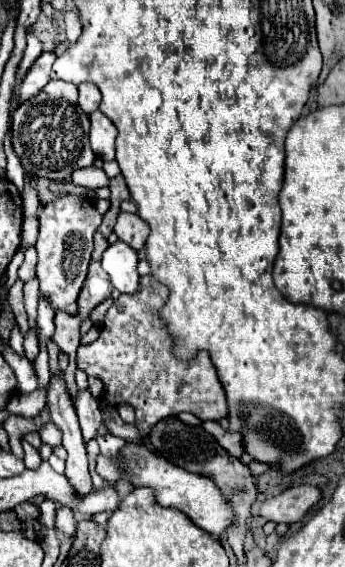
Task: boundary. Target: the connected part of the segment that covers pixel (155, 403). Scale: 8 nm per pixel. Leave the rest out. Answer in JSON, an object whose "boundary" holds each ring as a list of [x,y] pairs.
{"boundary":[[[152,275],[140,279],[136,293],[122,293],[108,309],[100,337],[94,343],[80,345],[76,351],[76,365],[86,375],[94,375],[104,383],[102,403],[118,407],[128,403],[136,411],[138,429],[148,435],[152,425],[160,419],[188,411],[200,419],[220,421],[228,415],[224,407],[224,387],[218,381],[218,373],[212,373],[212,359],[208,351],[200,351],[192,361],[178,359],[174,351],[174,339],[160,319],[160,305],[166,299],[156,299],[152,293],[168,293],[168,287],[156,281]]]}

